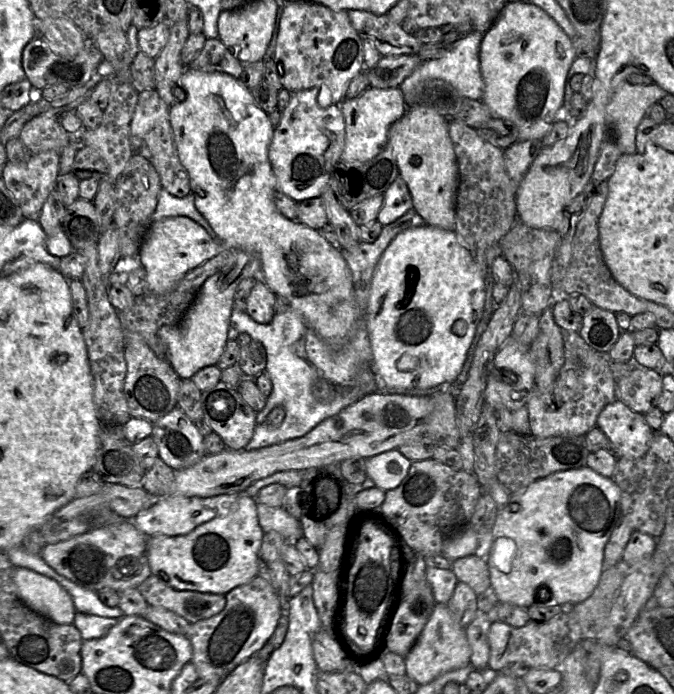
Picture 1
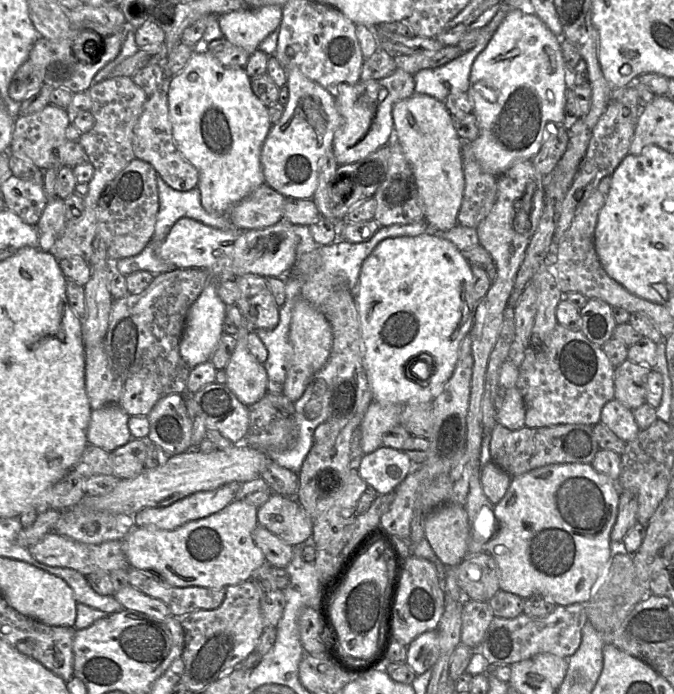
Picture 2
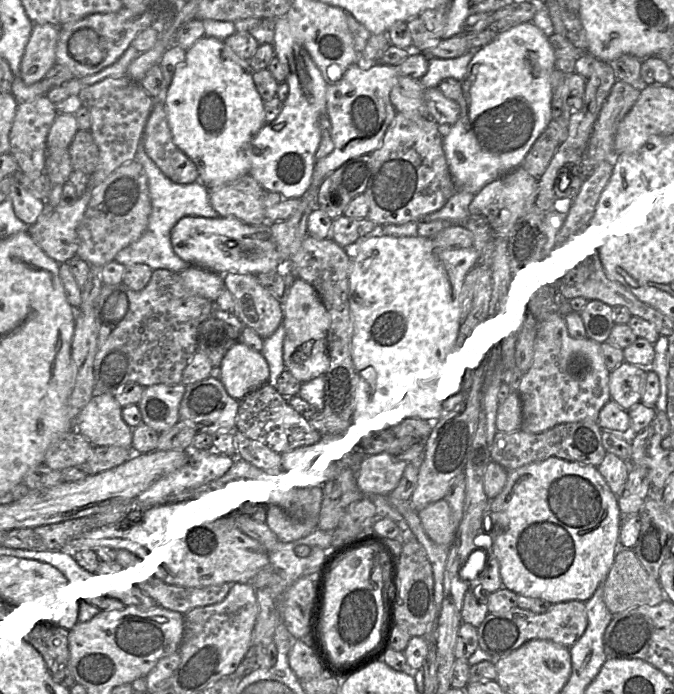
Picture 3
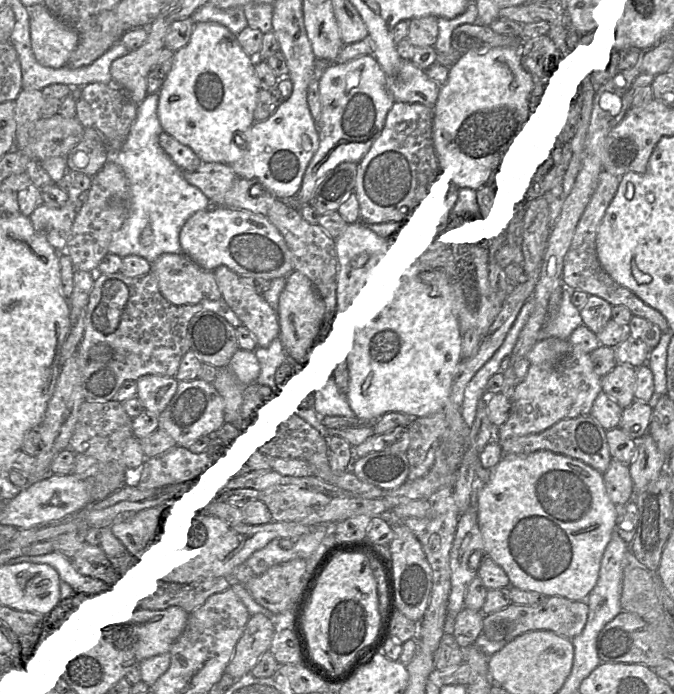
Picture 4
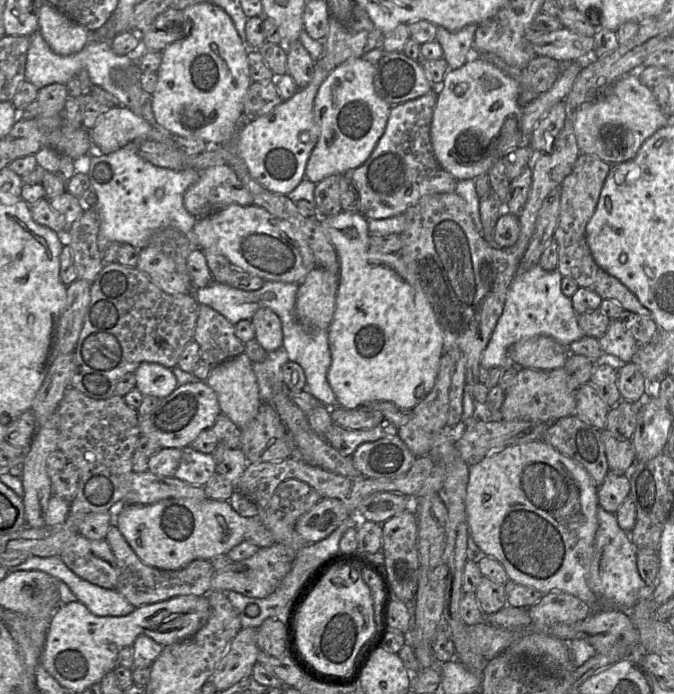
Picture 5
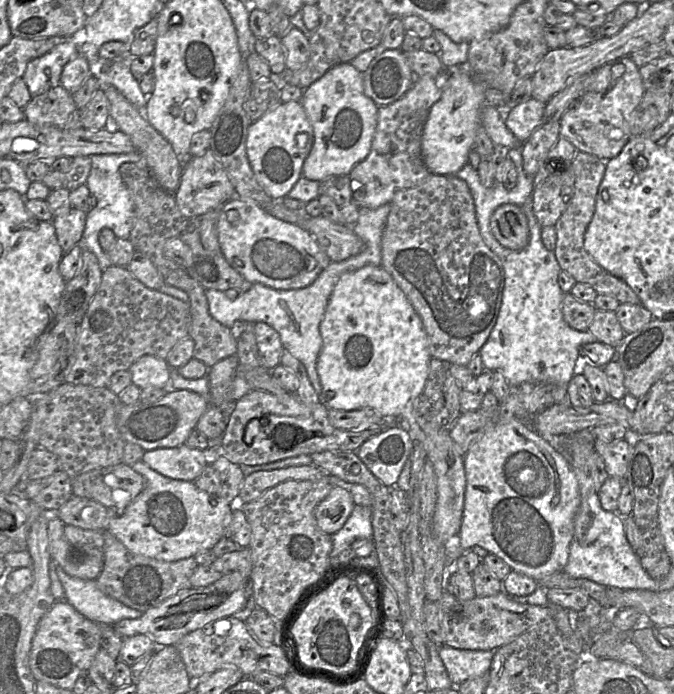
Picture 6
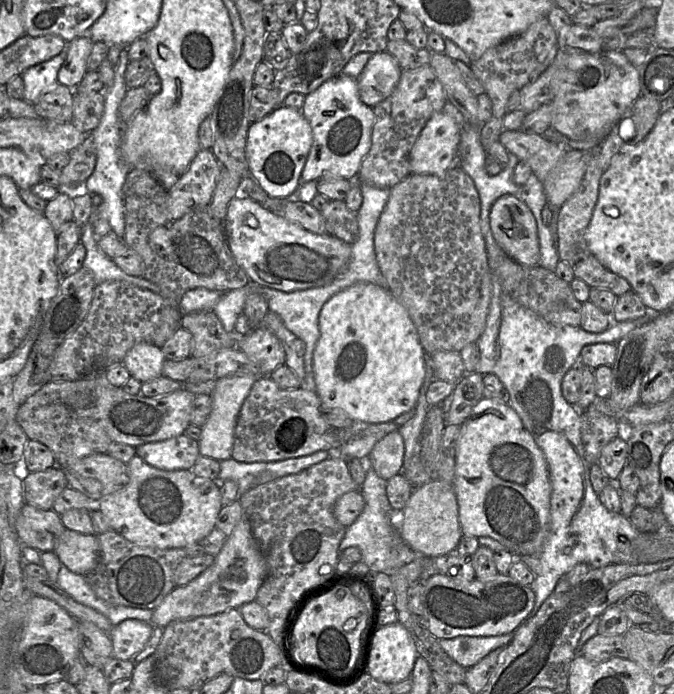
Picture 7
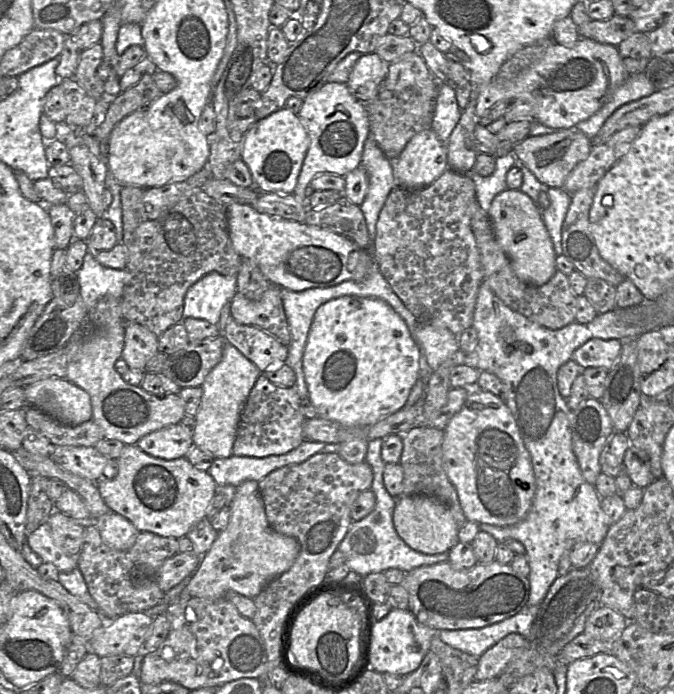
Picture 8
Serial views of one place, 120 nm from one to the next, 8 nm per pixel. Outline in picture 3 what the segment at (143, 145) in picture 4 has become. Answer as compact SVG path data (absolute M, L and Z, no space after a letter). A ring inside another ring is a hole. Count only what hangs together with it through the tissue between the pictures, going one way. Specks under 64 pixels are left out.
M142 142L138 146L134 160L140 163L146 172L152 210L146 231L137 241L120 250L115 260L124 266L144 263L153 270L168 269L179 273L190 267L191 264L183 261L174 252L171 244L172 228L184 216L216 218L219 214L212 207L209 198L209 189L203 183L200 181L188 184L173 182L147 155Z

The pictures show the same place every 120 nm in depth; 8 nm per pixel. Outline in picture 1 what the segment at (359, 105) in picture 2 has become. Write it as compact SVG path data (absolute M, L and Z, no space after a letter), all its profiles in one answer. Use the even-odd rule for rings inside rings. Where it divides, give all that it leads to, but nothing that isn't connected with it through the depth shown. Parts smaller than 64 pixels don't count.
M369 87L356 98L344 99L340 108L345 121L345 143L340 161L347 164L366 162L377 156L387 144L391 126L408 110L400 87Z

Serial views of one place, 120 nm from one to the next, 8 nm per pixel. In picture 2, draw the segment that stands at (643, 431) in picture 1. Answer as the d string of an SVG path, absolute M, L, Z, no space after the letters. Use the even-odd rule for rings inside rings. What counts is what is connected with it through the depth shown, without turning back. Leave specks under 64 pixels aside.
M613 399L602 408L600 422L625 443L633 441L639 434L632 410Z

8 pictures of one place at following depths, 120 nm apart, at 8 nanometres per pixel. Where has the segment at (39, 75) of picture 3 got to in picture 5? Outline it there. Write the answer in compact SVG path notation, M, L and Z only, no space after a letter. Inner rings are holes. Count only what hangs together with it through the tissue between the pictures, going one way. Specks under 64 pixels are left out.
M48 3L39 10L38 24L43 39L59 55L78 53L91 39L91 32Z

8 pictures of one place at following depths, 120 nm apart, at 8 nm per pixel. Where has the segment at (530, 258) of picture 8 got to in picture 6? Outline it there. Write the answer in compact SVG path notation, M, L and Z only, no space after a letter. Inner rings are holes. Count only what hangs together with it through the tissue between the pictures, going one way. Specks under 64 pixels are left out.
M515 204L497 207L490 219L495 239L505 248L519 251L529 242L528 219L522 208Z

